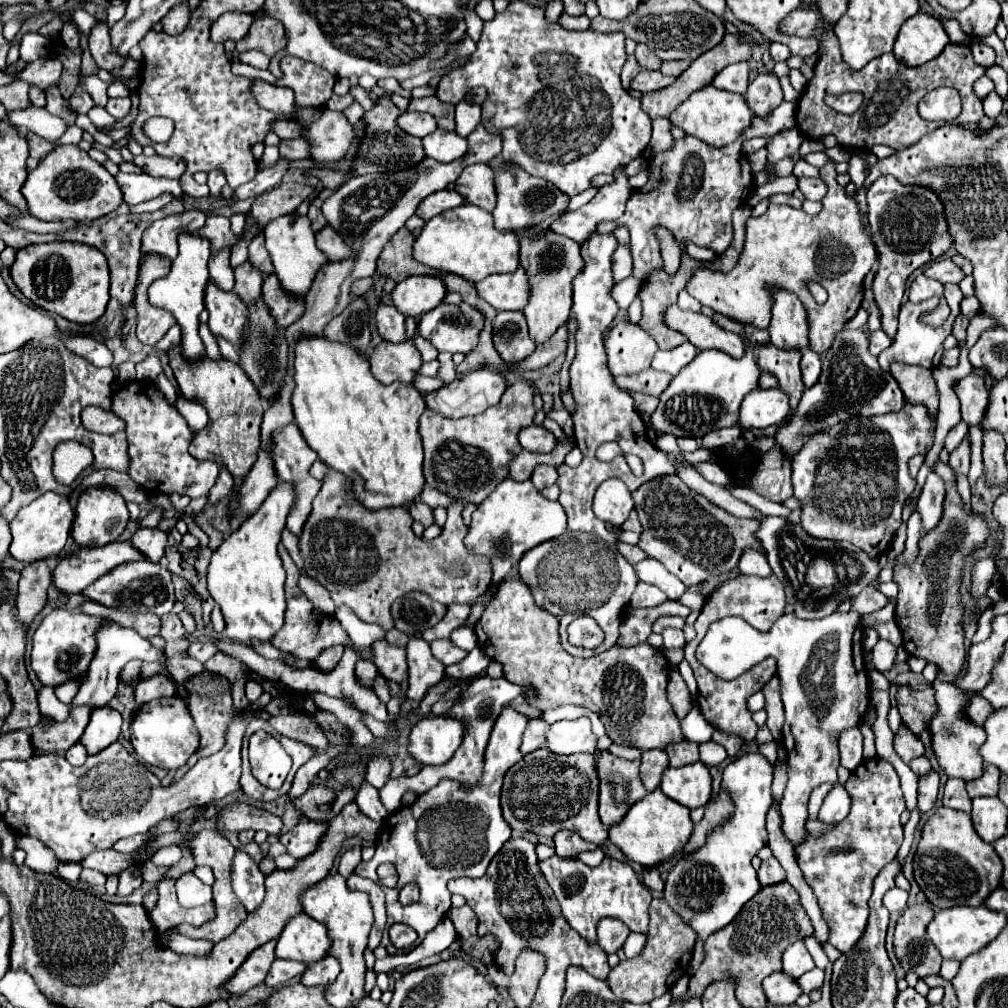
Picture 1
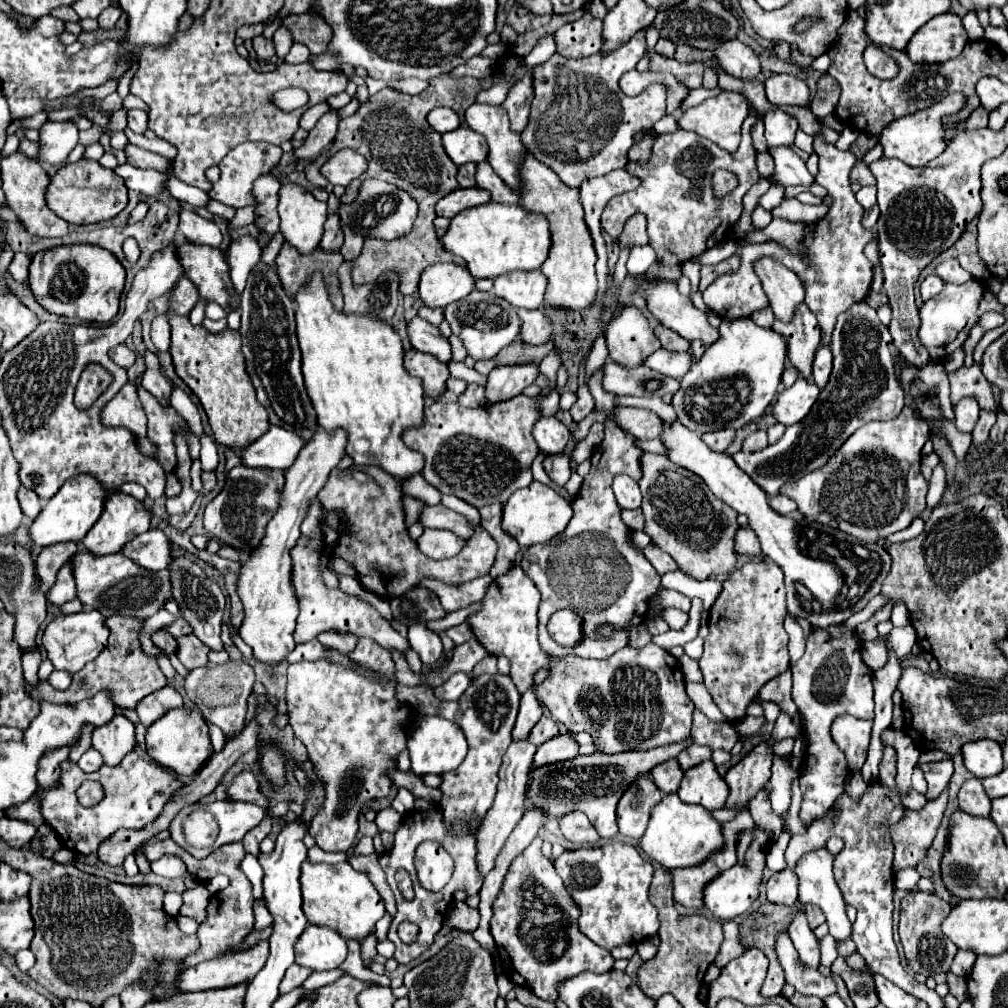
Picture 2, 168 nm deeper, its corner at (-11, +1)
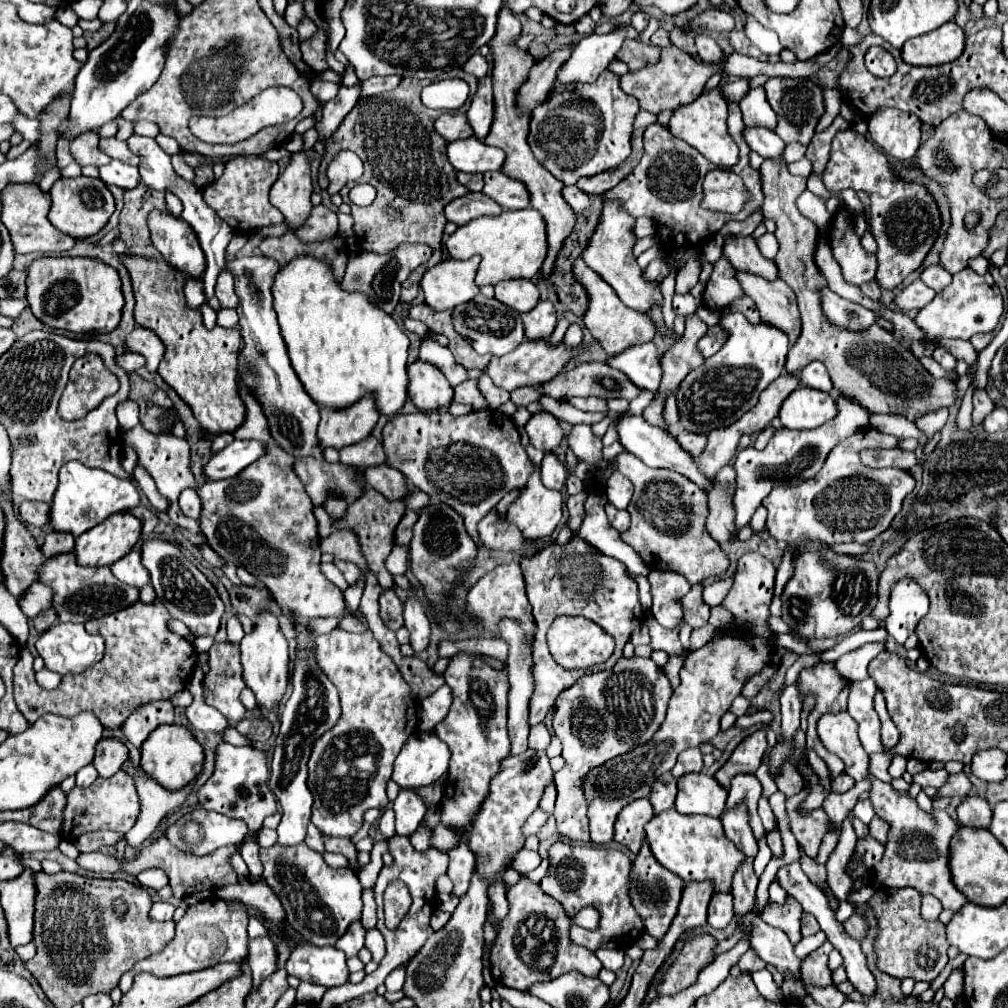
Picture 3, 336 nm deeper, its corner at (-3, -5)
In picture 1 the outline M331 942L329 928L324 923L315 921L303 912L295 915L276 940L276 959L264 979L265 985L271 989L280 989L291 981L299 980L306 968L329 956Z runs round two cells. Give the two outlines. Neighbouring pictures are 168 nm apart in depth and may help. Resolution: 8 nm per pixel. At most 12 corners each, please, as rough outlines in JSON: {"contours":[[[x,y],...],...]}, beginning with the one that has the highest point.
{"contours":[[[295,915],[276,940],[276,958],[306,968],[329,956],[329,928]],[[276,958],[264,982],[280,989],[299,980],[306,966]]]}

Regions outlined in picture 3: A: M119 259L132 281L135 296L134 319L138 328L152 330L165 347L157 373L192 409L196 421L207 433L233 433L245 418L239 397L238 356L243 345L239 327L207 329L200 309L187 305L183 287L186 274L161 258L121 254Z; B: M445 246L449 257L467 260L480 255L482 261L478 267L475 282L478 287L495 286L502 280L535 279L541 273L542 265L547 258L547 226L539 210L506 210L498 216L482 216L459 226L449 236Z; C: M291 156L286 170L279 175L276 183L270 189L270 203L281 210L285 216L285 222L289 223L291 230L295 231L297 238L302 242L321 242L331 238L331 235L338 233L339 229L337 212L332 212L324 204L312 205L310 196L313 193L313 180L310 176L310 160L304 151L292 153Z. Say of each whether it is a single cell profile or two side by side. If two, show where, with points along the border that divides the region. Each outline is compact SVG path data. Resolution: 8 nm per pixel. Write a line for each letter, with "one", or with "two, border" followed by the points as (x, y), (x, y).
A: one
B: one
C: two, border (312, 205), (309, 213), (295, 231)

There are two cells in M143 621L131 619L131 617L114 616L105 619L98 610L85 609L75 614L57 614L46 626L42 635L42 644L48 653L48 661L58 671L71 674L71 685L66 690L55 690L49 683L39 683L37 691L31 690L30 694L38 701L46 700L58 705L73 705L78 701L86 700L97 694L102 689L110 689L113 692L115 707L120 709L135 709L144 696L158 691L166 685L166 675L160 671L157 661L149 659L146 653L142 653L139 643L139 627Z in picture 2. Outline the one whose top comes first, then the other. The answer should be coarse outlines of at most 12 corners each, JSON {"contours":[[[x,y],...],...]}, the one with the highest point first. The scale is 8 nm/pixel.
{"contours":[[[98,610],[57,614],[42,644],[58,671],[74,675],[106,647]],[[108,617],[108,644],[66,690],[40,682],[38,701],[73,705],[102,689],[135,709],[167,680],[142,653],[131,617]]]}

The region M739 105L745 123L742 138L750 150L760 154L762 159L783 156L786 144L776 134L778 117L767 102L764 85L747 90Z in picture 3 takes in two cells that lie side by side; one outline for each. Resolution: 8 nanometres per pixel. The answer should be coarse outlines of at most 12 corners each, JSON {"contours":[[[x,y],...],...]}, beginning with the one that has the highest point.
{"contours":[[[764,85],[751,87],[740,100],[746,126],[775,130],[776,112]],[[743,126],[743,141],[765,158],[783,156],[775,130]]]}

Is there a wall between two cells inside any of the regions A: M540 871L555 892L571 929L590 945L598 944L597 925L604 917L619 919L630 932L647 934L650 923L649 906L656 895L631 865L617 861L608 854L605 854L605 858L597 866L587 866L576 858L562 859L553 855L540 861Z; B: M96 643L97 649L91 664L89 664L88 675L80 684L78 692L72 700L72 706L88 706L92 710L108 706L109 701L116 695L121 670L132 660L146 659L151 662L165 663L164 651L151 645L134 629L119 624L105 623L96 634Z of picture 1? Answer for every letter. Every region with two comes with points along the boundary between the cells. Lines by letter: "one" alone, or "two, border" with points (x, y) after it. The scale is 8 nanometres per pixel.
A: one
B: one

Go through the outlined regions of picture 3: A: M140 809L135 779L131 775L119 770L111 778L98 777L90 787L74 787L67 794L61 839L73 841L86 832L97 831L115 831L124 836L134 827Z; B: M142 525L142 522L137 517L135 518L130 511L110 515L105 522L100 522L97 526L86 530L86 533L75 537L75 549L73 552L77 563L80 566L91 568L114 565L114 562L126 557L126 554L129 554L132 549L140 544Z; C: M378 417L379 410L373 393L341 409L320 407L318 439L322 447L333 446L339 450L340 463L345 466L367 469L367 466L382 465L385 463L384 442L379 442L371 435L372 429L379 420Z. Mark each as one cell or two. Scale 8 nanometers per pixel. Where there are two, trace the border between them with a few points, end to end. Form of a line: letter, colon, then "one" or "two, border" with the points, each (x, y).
A: one
B: one
C: two, border (370, 435), (368, 434), (357, 442), (344, 445), (339, 450)

